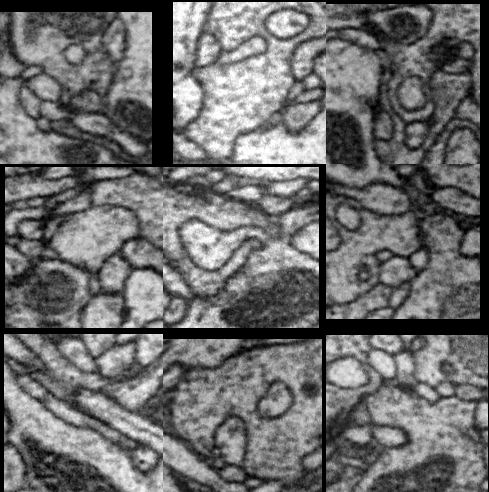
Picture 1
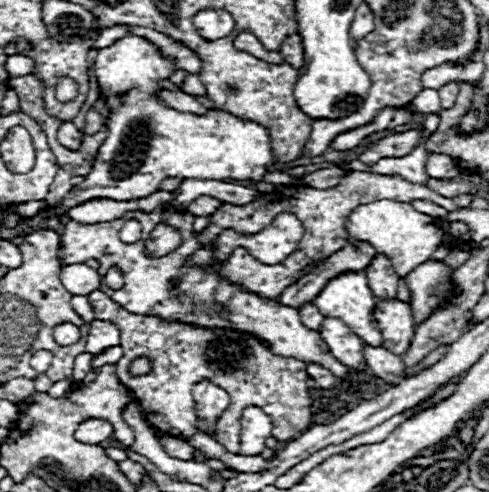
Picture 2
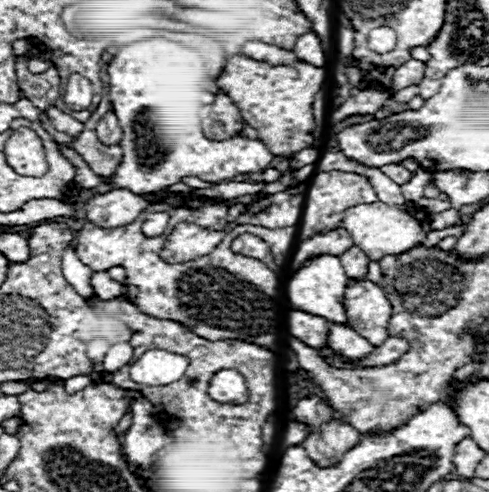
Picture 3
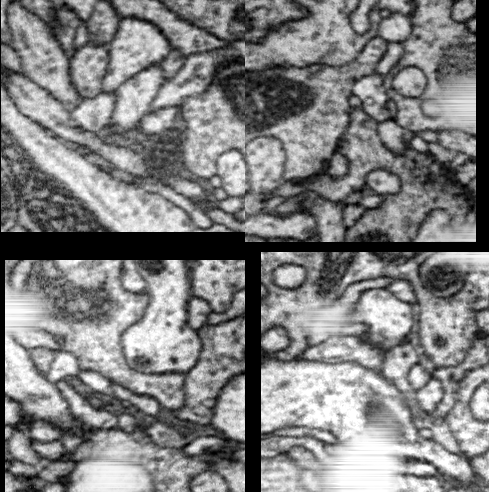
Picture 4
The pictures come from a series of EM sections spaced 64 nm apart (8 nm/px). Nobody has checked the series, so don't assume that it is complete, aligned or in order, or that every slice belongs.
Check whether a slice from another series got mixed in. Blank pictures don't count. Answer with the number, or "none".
none

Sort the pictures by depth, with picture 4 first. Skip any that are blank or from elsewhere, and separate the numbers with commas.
4, 2, 1, 3

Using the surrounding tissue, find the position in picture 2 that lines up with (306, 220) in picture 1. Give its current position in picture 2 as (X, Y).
(174, 218)

